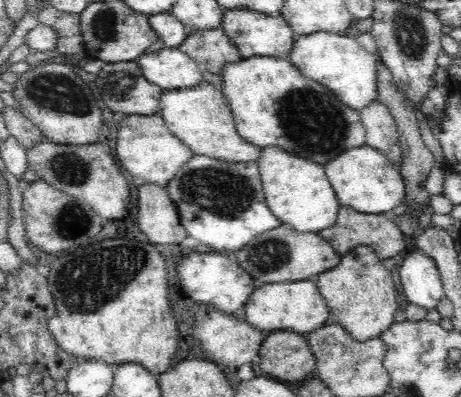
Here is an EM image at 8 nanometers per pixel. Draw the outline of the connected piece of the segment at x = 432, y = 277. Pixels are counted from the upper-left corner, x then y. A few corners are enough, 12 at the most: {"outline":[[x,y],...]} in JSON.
{"outline":[[411,245],[399,274],[407,300],[436,308],[444,286],[433,258]]}

